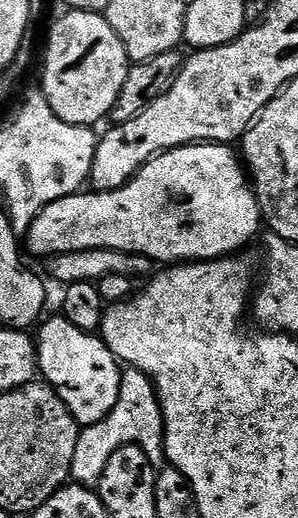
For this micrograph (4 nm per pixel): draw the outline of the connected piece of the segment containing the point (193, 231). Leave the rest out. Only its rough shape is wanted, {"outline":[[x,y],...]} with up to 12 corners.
{"outline":[[226,143],[34,217],[38,257],[113,249],[216,261],[263,228]]}

